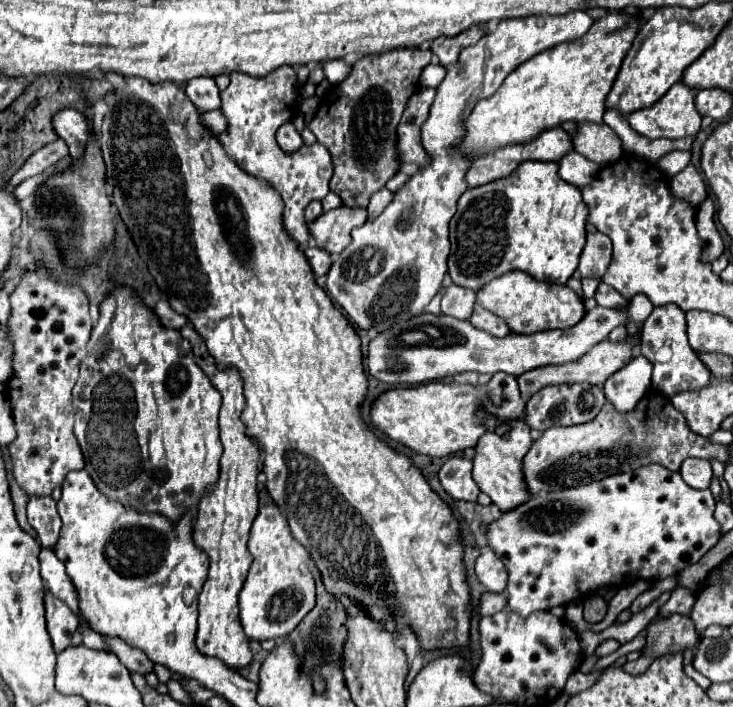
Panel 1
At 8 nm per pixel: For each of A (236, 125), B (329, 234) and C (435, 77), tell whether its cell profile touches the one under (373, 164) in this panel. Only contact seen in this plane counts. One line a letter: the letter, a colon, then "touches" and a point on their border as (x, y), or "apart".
A: touches (331, 161)
B: touches (354, 206)
C: touches (423, 69)

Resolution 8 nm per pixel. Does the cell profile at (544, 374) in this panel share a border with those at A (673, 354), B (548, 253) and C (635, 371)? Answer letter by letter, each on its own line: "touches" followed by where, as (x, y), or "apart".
A: touches (638, 341)
B: apart
C: touches (619, 369)

